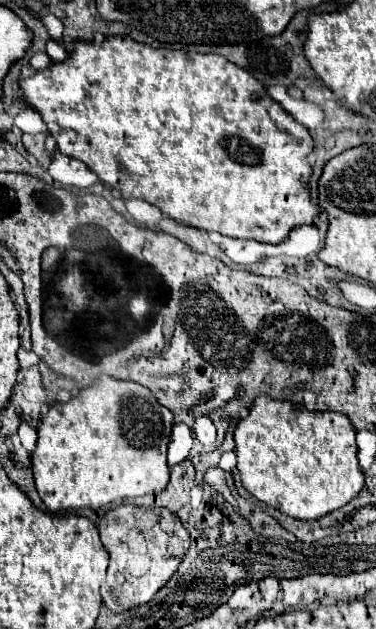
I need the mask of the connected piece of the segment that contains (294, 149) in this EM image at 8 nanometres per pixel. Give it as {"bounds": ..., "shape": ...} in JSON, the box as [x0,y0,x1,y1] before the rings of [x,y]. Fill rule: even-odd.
{"bounds":[19,35,319,245],"shape":[[[115,35],[115,37],[107,37],[103,45],[77,41],[67,61],[53,63],[49,69],[37,71],[29,79],[21,79],[19,85],[23,89],[23,101],[39,109],[49,129],[49,135],[57,143],[57,149],[69,157],[81,159],[83,163],[87,163],[87,167],[105,185],[121,191],[123,199],[131,199],[131,197],[143,199],[155,205],[161,213],[173,217],[175,221],[183,221],[197,229],[217,231],[227,237],[253,239],[253,241],[271,243],[271,245],[279,245],[291,233],[291,229],[301,227],[301,225],[311,225],[313,217],[319,215],[319,207],[311,203],[311,195],[309,195],[309,179],[313,171],[311,171],[307,157],[315,147],[311,131],[303,127],[301,123],[297,123],[277,101],[273,101],[261,81],[257,81],[251,73],[233,65],[221,55],[215,55],[215,53],[199,55],[199,53],[185,53],[185,51],[151,49],[149,45],[137,43],[125,35]]]}

